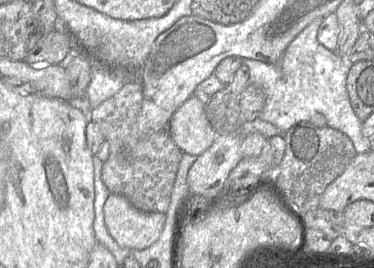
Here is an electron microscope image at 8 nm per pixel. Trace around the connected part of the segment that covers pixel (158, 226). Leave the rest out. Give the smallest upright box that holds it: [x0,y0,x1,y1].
[104,193,166,250]

